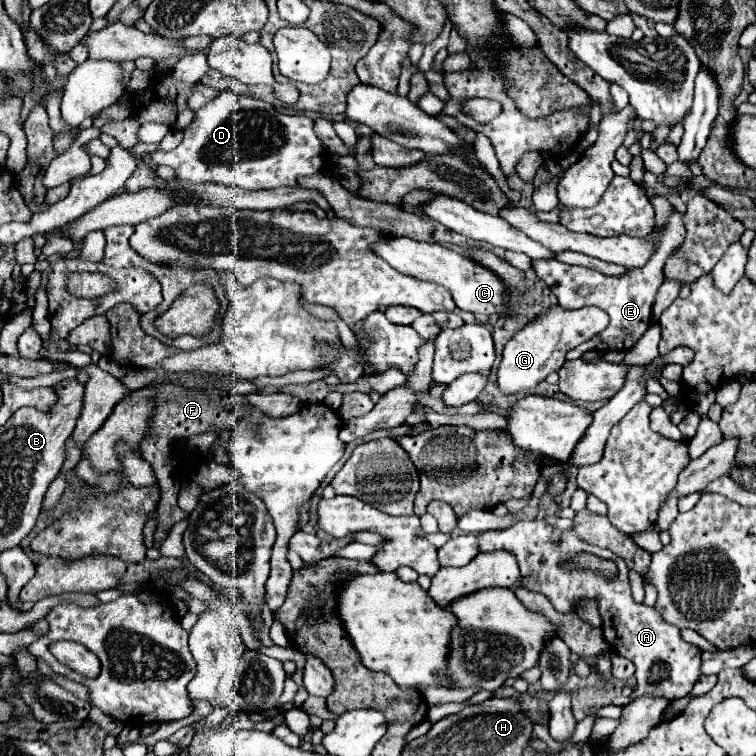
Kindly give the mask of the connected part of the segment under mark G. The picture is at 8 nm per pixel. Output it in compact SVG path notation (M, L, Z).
M561 306L551 308L523 330L519 330L503 348L503 360L497 370L497 386L503 394L519 394L535 388L543 382L551 372L559 372L565 364L565 354L579 346L581 342L593 338L608 326L609 317L606 312L596 306L586 306L581 310L563 310Z

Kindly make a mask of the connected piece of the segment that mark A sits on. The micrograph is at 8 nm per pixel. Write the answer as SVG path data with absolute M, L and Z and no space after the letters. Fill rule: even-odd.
M541 520L519 522L505 530L483 532L479 534L479 552L493 552L493 550L507 550L517 558L521 570L521 584L533 592L545 594L555 610L559 612L573 612L573 602L579 596L595 598L599 602L599 612L603 618L603 634L611 648L615 648L621 656L629 658L637 672L637 686L630 695L631 700L651 696L651 698L667 698L670 702L687 696L700 678L702 651L695 645L685 642L679 634L679 628L667 624L655 608L645 604L637 604L631 598L629 578L627 578L627 564L615 556L611 550L591 546L579 540L571 530L563 534L561 544L553 544L549 540L553 528ZM577 554L593 554L597 558L605 558L617 564L617 574L613 578L603 576L589 568L575 568L565 570L561 564Z

